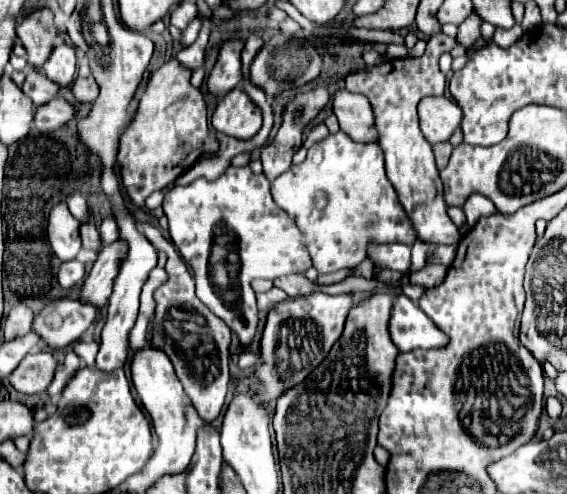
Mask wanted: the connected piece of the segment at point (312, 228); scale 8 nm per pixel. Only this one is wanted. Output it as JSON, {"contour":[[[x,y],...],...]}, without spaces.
{"contour":[[[338,130],[336,134],[330,134],[326,140],[314,144],[314,146],[308,150],[308,156],[306,156],[306,160],[304,160],[302,164],[290,166],[290,170],[286,170],[282,176],[278,176],[278,178],[272,182],[272,196],[284,196],[284,198],[290,202],[292,214],[294,214],[300,230],[302,230],[304,236],[306,236],[306,246],[308,246],[308,252],[310,252],[310,256],[312,256],[312,264],[314,264],[314,268],[316,268],[320,274],[336,272],[336,270],[340,270],[340,268],[358,266],[358,264],[366,258],[366,246],[368,246],[370,240],[374,240],[374,242],[402,242],[402,244],[408,244],[408,246],[412,246],[412,244],[416,242],[414,230],[412,230],[412,226],[410,226],[410,222],[408,222],[408,218],[406,218],[406,214],[404,214],[404,210],[402,210],[402,206],[400,206],[400,202],[398,202],[398,198],[396,198],[396,192],[394,192],[392,184],[390,184],[388,178],[386,178],[382,148],[380,148],[376,142],[366,142],[366,144],[354,142],[354,140],[352,140],[346,132],[342,132],[342,130]]]}

